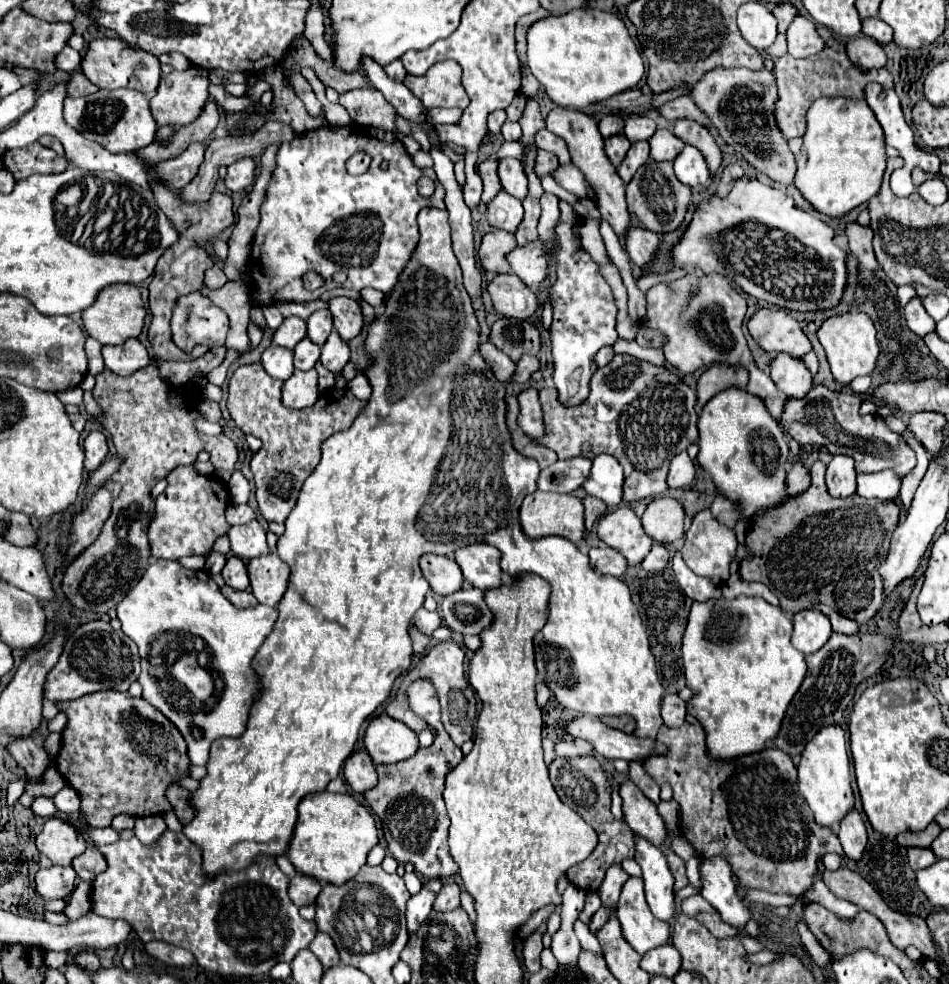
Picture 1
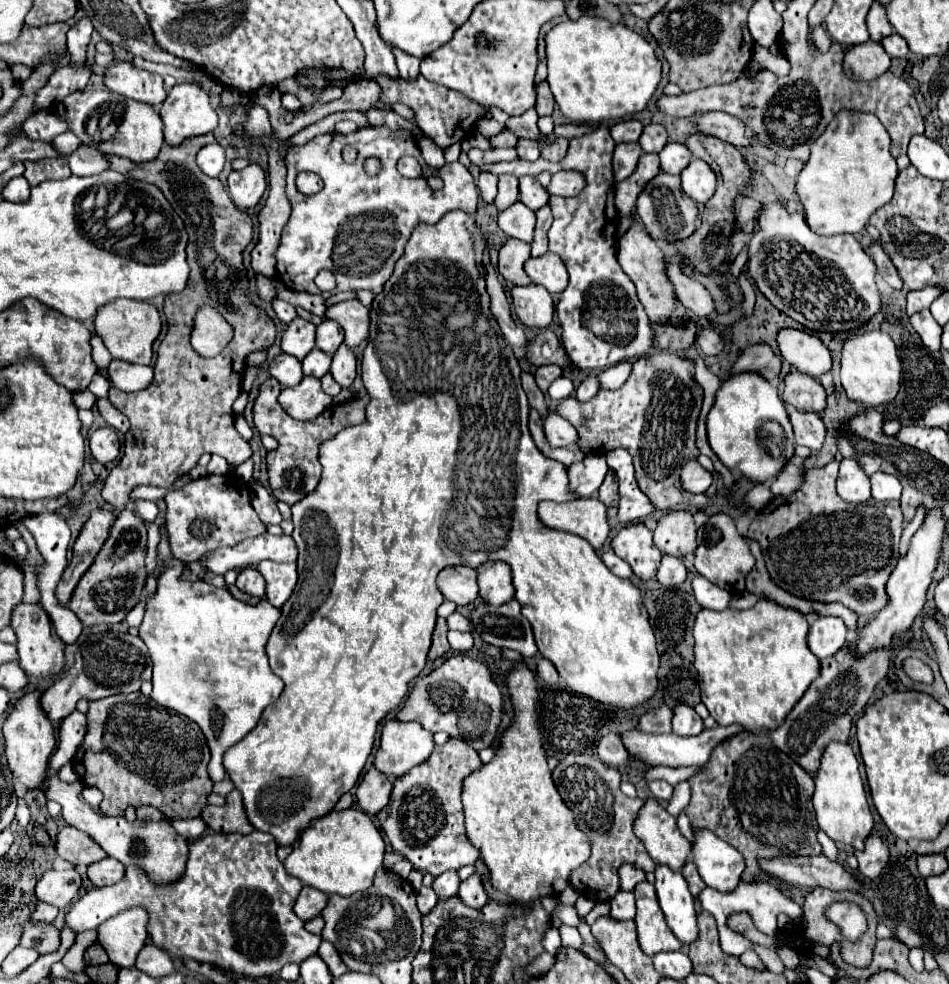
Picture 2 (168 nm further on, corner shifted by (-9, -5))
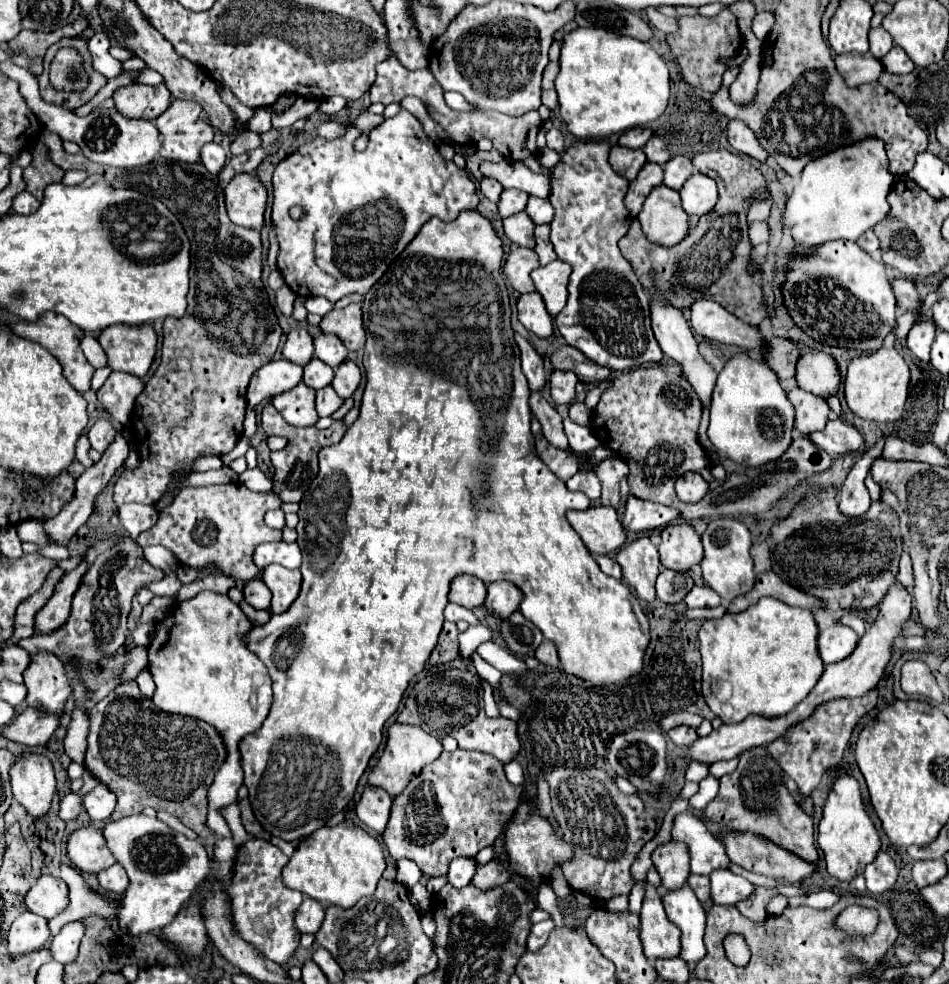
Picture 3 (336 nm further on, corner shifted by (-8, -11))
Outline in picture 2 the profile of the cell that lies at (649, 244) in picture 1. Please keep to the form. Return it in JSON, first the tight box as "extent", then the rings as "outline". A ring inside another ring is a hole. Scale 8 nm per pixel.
{"extent":[667,262,715,316],"outline":[[[667,262],[667,280],[673,284],[675,300],[691,310],[695,316],[709,316],[715,312],[713,300],[703,284],[687,276],[677,262]]]}

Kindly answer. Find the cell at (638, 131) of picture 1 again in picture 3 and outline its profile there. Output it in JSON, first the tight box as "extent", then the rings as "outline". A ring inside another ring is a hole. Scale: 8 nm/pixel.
{"extent":[644,136,670,166],"outline":[[[652,136],[646,146],[644,146],[644,152],[648,156],[648,162],[654,162],[654,164],[660,164],[664,166],[668,160],[670,160],[670,152],[666,148],[666,144],[658,138],[658,136]]]}

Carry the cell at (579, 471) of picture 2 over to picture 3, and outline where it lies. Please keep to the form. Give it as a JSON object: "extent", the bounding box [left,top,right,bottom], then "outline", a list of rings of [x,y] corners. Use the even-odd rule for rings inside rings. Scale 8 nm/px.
{"extent":[566,470,600,500],"outline":[[[586,470],[586,472],[578,472],[578,474],[574,474],[568,482],[566,482],[566,486],[570,488],[570,490],[578,490],[578,492],[584,492],[590,500],[596,500],[596,498],[600,498],[600,480],[598,480],[598,476],[590,470]]]}

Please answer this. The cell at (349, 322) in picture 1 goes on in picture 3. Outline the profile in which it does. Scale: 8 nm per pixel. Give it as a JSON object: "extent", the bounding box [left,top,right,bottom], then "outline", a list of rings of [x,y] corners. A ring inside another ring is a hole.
{"extent":[320,304,364,350],"outline":[[[350,304],[342,310],[330,310],[326,316],[322,316],[320,330],[324,334],[338,336],[348,350],[360,350],[364,348],[364,326],[362,326],[362,314],[358,304]]]}

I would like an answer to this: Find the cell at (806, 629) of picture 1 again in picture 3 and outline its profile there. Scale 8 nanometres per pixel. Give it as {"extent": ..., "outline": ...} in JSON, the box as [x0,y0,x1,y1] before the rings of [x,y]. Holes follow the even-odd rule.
{"extent":[818,622,860,664],"outline":[[[834,622],[826,630],[822,630],[818,636],[818,650],[820,650],[824,664],[840,662],[846,656],[850,656],[856,648],[858,640],[860,640],[860,636],[852,628],[844,626],[840,622]]]}

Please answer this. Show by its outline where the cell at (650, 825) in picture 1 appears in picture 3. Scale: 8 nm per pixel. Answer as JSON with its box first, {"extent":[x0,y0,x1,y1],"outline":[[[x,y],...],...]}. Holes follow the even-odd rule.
{"extent":[652,840,690,890],"outline":[[[670,840],[668,844],[662,844],[662,848],[656,848],[652,862],[662,876],[664,890],[682,888],[690,876],[690,856],[686,856],[686,848],[682,848],[682,844],[676,840]]]}

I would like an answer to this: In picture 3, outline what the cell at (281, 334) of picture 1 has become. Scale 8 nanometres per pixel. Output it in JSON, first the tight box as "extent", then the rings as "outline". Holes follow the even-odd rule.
{"extent":[282,328,314,366],"outline":[[[294,328],[288,334],[288,340],[284,344],[282,350],[284,358],[298,364],[298,366],[306,366],[312,356],[314,356],[314,346],[312,346],[312,336],[304,330],[304,328]]]}

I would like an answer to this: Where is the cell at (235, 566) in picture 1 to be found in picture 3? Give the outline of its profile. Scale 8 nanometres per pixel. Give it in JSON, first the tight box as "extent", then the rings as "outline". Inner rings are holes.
{"extent":[244,578,272,610],"outline":[[[254,578],[254,580],[244,584],[244,598],[246,598],[246,602],[250,606],[268,610],[270,608],[270,600],[272,600],[272,592],[268,590],[268,586],[260,578]]]}

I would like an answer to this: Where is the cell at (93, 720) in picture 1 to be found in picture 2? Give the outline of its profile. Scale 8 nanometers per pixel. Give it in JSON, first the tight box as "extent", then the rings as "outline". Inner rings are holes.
{"extent":[79,692,211,820],"outline":[[[141,692],[135,694],[115,694],[111,698],[95,700],[89,702],[89,712],[87,712],[87,734],[81,744],[83,756],[81,756],[81,770],[79,780],[85,786],[93,786],[103,792],[103,802],[99,810],[105,816],[123,816],[123,812],[133,806],[153,806],[161,810],[169,820],[177,818],[197,818],[201,814],[201,808],[207,806],[207,794],[211,792],[211,778],[207,776],[207,762],[209,762],[209,750],[207,742],[189,718],[183,718],[181,714],[167,710],[159,706],[155,700],[145,698]],[[115,706],[115,744],[117,748],[113,750],[111,746],[105,744],[105,724],[109,722],[111,710]]]}

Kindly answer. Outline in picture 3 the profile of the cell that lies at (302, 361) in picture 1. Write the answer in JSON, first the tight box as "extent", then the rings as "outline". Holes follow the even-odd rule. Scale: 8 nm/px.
{"extent":[302,358,334,390],"outline":[[[312,358],[306,366],[304,366],[304,376],[302,382],[306,382],[310,388],[320,390],[324,386],[328,386],[334,378],[334,370],[328,364],[322,364],[322,360]]]}

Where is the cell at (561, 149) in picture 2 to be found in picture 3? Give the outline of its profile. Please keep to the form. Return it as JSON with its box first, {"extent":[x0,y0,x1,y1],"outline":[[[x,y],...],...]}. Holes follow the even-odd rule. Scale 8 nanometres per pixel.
{"extent":[546,126,564,152],"outline":[[[552,126],[548,130],[548,134],[546,134],[546,140],[548,140],[550,148],[554,148],[556,152],[564,152],[564,136],[562,136],[562,132],[558,128]]]}

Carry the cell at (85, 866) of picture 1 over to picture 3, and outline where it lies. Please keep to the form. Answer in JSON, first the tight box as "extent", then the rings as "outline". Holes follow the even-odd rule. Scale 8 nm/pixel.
{"extent":[98,864,128,894],"outline":[[[114,864],[106,870],[102,870],[98,874],[98,882],[104,890],[112,892],[112,894],[124,894],[126,888],[128,888],[128,876],[126,876],[126,870],[120,866],[120,864]]]}

